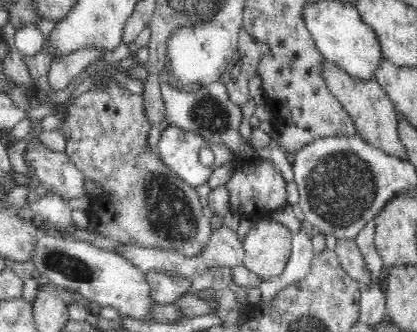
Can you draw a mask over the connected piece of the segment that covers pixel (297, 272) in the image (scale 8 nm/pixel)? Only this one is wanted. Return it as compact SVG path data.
M305 230L297 231L292 234L292 250L281 275L273 280L275 284L287 286L301 280L311 268L311 263L315 255L312 246L311 236Z

